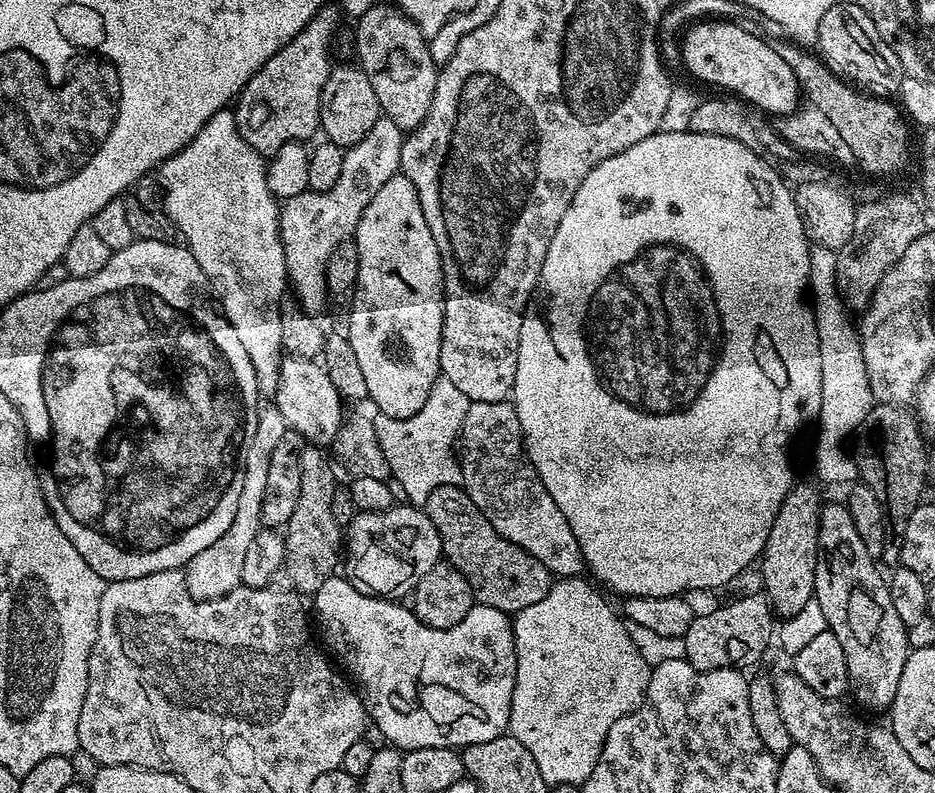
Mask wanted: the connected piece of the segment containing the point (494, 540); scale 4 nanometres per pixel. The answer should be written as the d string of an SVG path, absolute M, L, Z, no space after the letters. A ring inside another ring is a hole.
M455 484L438 486L438 490L430 494L422 508L427 512L434 530L438 530L443 559L452 564L454 570L466 578L466 582L470 582L475 603L515 614L546 598L554 582L552 573L542 566L542 562L538 562L538 558L526 554L526 550L502 538L502 534L490 526L486 514L482 514L482 510L470 502L463 487Z

